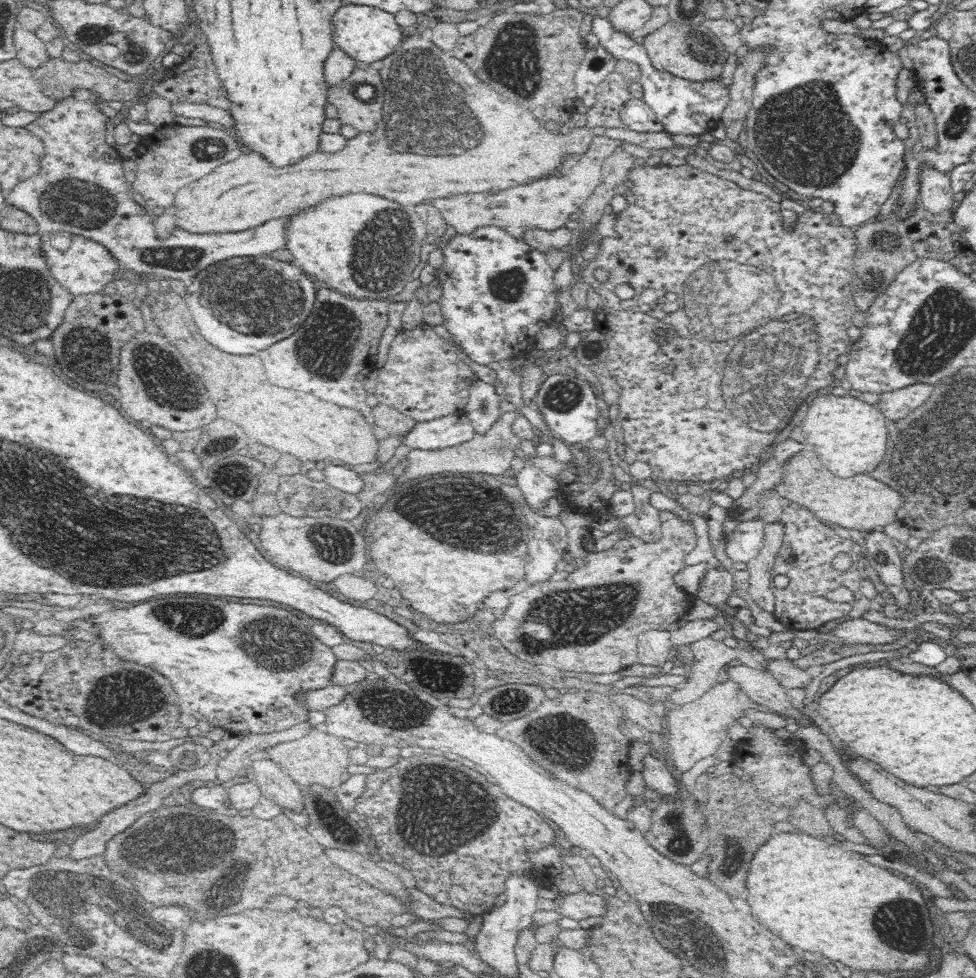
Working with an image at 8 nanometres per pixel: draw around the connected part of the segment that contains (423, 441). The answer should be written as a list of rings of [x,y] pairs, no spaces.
[[[446,415],[427,421],[416,421],[415,426],[401,441],[407,448],[436,452],[474,438],[475,430],[465,415]]]

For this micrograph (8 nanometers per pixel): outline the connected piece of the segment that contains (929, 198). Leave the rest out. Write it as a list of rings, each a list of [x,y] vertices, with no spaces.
[[[922,166],[920,170],[920,204],[926,211],[939,215],[955,208],[957,195],[952,190],[949,175],[938,172],[931,166]]]

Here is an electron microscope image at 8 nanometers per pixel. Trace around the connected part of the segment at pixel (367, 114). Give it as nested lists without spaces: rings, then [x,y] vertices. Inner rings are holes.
[[[358,64],[350,78],[346,78],[338,86],[329,86],[327,90],[328,102],[334,104],[338,112],[338,119],[342,124],[353,126],[360,132],[374,132],[378,124],[382,122],[382,102],[380,101],[380,92],[384,92],[382,87],[382,78],[376,69],[366,64]],[[375,87],[378,92],[374,95]]]

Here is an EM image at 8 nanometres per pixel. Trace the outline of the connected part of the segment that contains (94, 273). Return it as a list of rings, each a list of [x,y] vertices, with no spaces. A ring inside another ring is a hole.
[[[53,233],[40,235],[43,250],[46,251],[47,264],[50,264],[53,276],[74,296],[90,295],[102,292],[109,282],[115,280],[116,274],[122,271],[119,262],[112,257],[106,245],[71,233]]]

